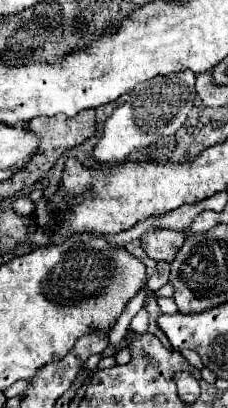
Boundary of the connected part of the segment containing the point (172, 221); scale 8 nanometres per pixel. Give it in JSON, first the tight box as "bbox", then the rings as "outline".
{"bbox":[109,201,207,245],"outline":[[[203,201],[193,203],[193,205],[183,205],[175,211],[169,211],[165,215],[159,215],[155,219],[145,219],[141,223],[137,223],[133,229],[125,231],[125,233],[117,233],[117,235],[109,235],[109,241],[113,241],[115,245],[127,245],[133,239],[139,239],[141,233],[153,231],[153,229],[173,229],[173,231],[189,231],[195,217],[199,213],[203,213],[207,209],[207,205]]]}

